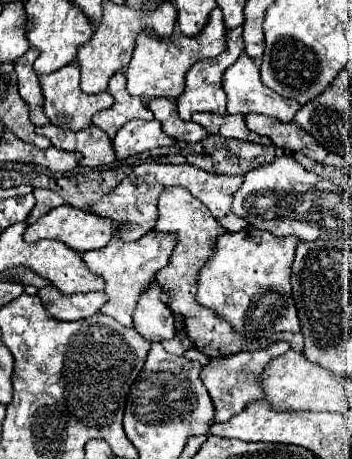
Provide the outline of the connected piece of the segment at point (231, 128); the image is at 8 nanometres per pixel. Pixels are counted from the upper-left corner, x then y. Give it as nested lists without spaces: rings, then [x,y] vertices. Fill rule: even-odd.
[[[194,113],[192,117],[194,123],[202,125],[208,133],[222,135],[226,139],[242,139],[242,141],[252,141],[252,143],[262,143],[262,145],[272,145],[268,137],[262,137],[254,131],[250,131],[244,123],[242,115],[216,115],[216,113]]]

